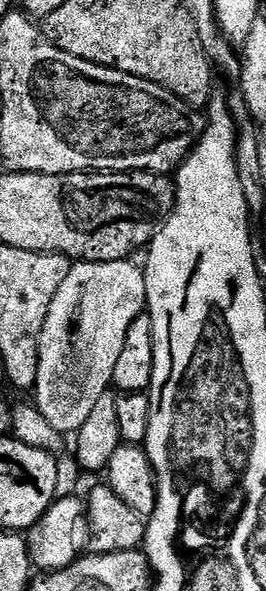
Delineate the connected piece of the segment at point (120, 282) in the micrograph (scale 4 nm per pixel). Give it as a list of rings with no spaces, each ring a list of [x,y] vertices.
[[[130,260],[75,262],[69,276],[57,288],[45,328],[37,364],[33,404],[64,436],[74,435],[89,420],[97,400],[113,386],[113,368],[125,348],[129,324],[144,313],[147,304],[145,273]]]

